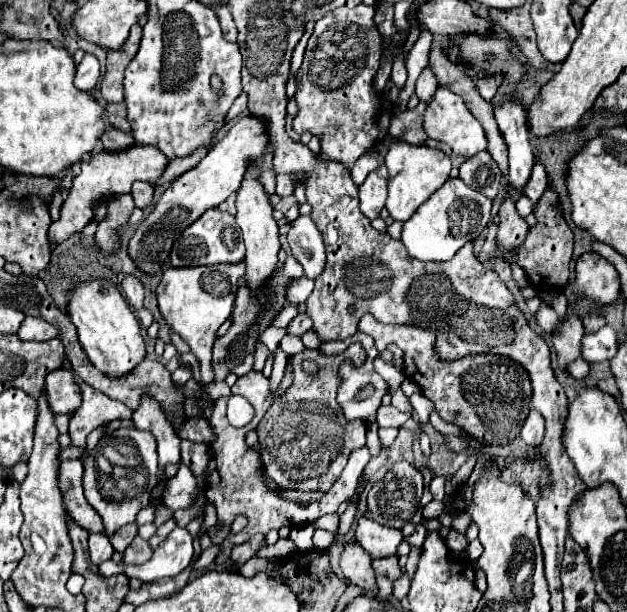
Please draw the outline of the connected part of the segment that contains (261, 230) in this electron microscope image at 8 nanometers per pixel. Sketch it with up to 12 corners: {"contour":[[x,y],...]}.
{"contour":[[258,168],[236,200],[246,244],[246,286],[258,292],[276,272],[280,234]]}

